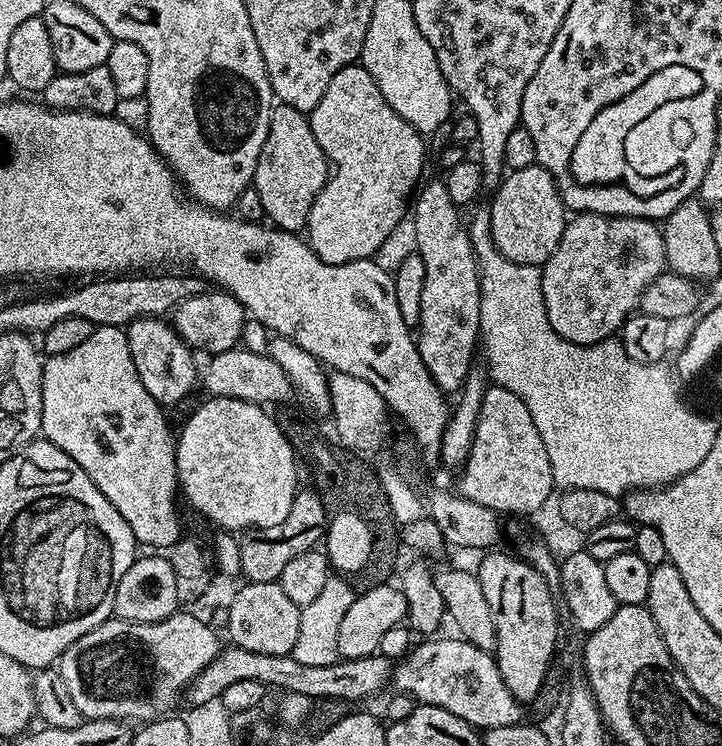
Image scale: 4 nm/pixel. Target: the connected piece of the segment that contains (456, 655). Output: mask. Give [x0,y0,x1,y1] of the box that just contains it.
[390,638,521,730]

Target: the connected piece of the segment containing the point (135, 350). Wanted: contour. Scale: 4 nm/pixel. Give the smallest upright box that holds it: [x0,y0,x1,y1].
[126,318,198,406]

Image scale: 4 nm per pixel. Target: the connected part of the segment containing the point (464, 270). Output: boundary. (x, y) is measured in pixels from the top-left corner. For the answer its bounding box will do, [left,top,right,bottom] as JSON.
[410,178,481,394]

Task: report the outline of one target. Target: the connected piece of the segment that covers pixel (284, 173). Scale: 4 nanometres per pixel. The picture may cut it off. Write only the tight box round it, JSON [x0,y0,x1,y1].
[251,103,329,233]

